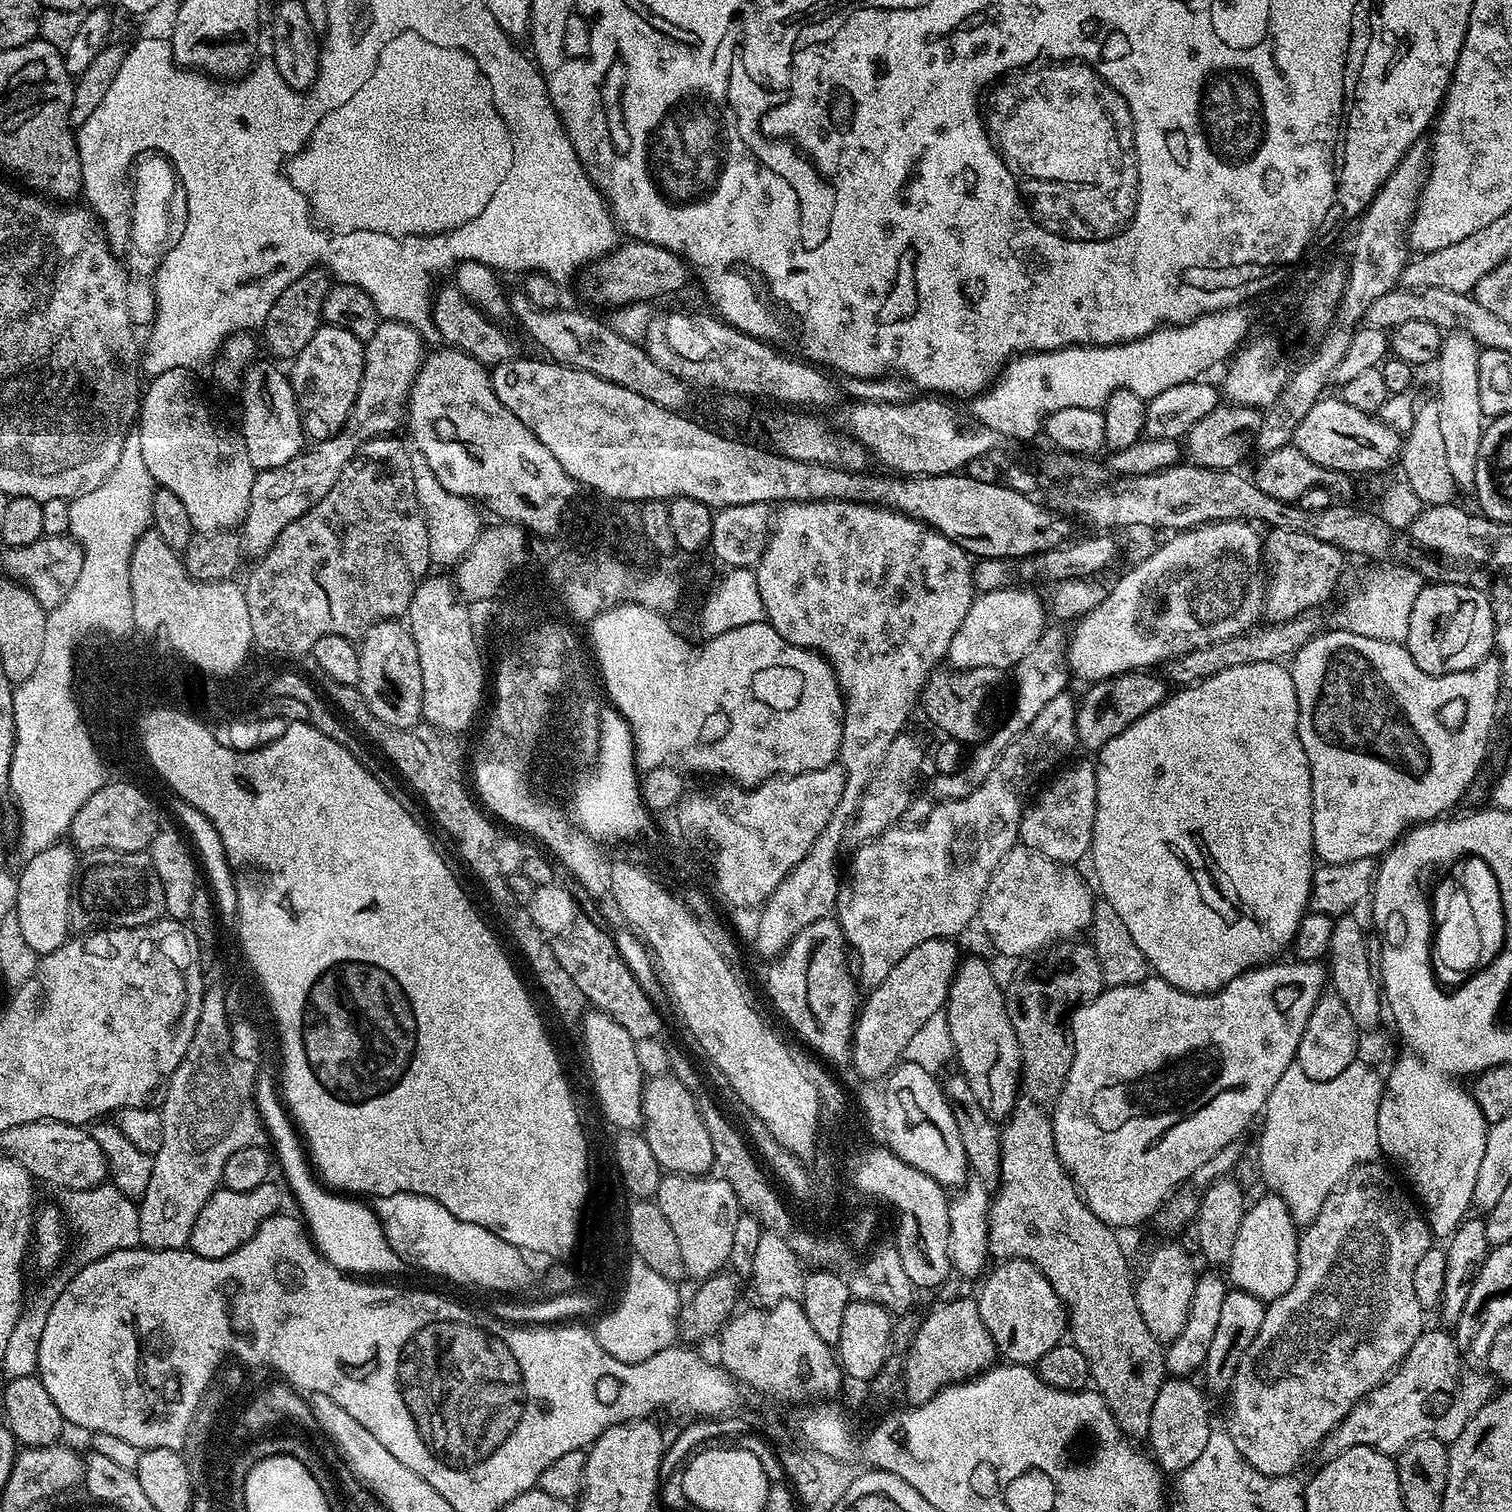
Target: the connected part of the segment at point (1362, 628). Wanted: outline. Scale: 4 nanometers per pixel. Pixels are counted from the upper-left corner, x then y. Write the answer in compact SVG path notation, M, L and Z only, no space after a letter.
M1419 571L1413 572L1384 572L1381 576L1372 576L1357 592L1352 592L1344 600L1340 608L1339 627L1345 632L1362 634L1362 638L1376 638L1382 642L1394 642L1404 644L1408 639L1410 630L1410 610L1414 610L1414 598L1426 586L1426 580Z

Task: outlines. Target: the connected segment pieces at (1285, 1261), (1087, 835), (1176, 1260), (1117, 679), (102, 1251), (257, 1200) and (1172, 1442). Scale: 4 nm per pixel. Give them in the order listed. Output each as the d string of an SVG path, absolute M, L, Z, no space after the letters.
M1267 1195L1245 1211L1242 1230L1238 1230L1238 1239L1234 1241L1234 1254L1230 1254L1230 1262L1226 1266L1226 1276L1233 1289L1271 1302L1294 1286L1300 1245L1298 1225L1292 1219L1286 1202L1282 1202L1278 1195Z
M1090 764L1068 767L1059 769L1060 776L1025 809L1020 820L1021 843L1037 855L1065 866L1076 864L1089 855L1097 806L1095 767Z
M1178 1242L1164 1244L1152 1252L1144 1273L1139 1273L1136 1285L1136 1301L1140 1307L1146 1326L1150 1326L1150 1334L1162 1342L1171 1342L1182 1334L1186 1326L1186 1318L1190 1310L1190 1302L1194 1298L1197 1269L1192 1269L1193 1257L1183 1252Z
M1148 670L1123 672L1121 676L1114 676L1111 680L1093 683L1089 687L1092 689L1081 698L1080 709L1076 712L1076 744L1089 748L1092 754L1099 753L1106 746L1106 742L1125 732L1134 722L1138 722L1138 718L1163 704L1170 692L1169 685L1152 675L1156 674Z
M110 1182L94 1188L69 1191L62 1203L62 1211L73 1233L80 1232L81 1261L97 1260L114 1250L139 1248L142 1244L140 1210L133 1197L122 1194Z
M265 1182L262 1186L249 1192L235 1192L226 1187L217 1190L208 1199L206 1206L202 1206L198 1218L192 1221L190 1238L187 1243L190 1251L202 1258L226 1258L226 1254L238 1250L238 1246L252 1239L258 1226L262 1226L266 1218L277 1215L281 1211L281 1185L272 1183Z
M1188 1378L1165 1379L1158 1390L1158 1398L1154 1401L1146 1444L1152 1447L1150 1455L1160 1465L1161 1473L1164 1474L1185 1472L1190 1462L1195 1462L1202 1454L1202 1450L1206 1450L1206 1442L1214 1430L1214 1424L1208 1421L1205 1393L1200 1393L1192 1383L1193 1381Z

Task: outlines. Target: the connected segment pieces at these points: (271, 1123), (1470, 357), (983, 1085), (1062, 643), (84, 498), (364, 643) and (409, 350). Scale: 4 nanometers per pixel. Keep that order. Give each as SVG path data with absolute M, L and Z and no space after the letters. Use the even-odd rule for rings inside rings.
M267 1058L261 1059L259 1061L258 1067L256 1069L256 1081L254 1082L254 1090L252 1091L252 1097L254 1098L254 1102L256 1103L256 1109L258 1110L258 1114L260 1115L260 1126L265 1137L269 1136L272 1139L272 1144L270 1143L271 1151L274 1153L274 1160L275 1163L278 1165L278 1168L281 1168L284 1171L284 1180L283 1183L286 1185L288 1183L288 1188L292 1191L292 1196L294 1199L300 1203L300 1208L304 1211L304 1216L302 1215L303 1223L306 1225L307 1231L310 1233L319 1253L321 1256L324 1257L328 1263L333 1264L335 1268L339 1268L341 1272L345 1274L364 1274L360 1272L396 1272L400 1268L400 1264L402 1265L402 1258L400 1255L395 1252L394 1249L388 1245L388 1240L384 1237L384 1231L382 1230L382 1226L380 1225L380 1220L376 1216L375 1211L371 1207L368 1208L364 1204L355 1204L355 1199L352 1198L345 1198L343 1195L340 1194L333 1194L321 1181L318 1179L317 1173L314 1171L313 1165L310 1163L310 1157L306 1151L306 1144L305 1141L302 1139L295 1120L292 1118L292 1113L289 1112L287 1104L284 1102L284 1097L282 1095L282 1088L281 1085L278 1083L278 1064L275 1059L267 1060Z
M1448 330L1443 333L1443 338L1440 358L1434 368L1436 384L1440 387L1440 393L1434 396L1438 406L1438 427L1444 440L1446 462L1457 489L1461 493L1472 494L1476 490L1478 450L1486 427L1482 402L1478 399L1478 358L1481 347L1472 336L1462 332Z
M976 956L961 959L948 991L946 1015L952 1047L959 1056L961 1052L959 1071L974 1090L978 1104L991 1118L1011 1116L1018 1103L1016 1091L1022 1088L1020 1047L1010 1022L1005 989L1002 984L1000 988L986 961Z
M1049 627L1044 631L1042 638L1034 646L1034 650L1030 650L1030 654L1026 654L1026 658L1022 658L1022 662L1018 662L1015 666L1016 701L1012 704L1012 717L1008 720L1009 733L1000 732L1000 730L993 731L988 739L971 753L970 759L965 763L961 772L933 775L932 794L930 793L933 801L965 800L970 794L974 794L978 786L988 781L994 766L1013 739L1025 732L1034 722L1034 718L1042 714L1042 710L1053 707L1057 703L1055 700L1063 694L1064 687L1067 686L1068 680L1070 681L1068 646L1069 641L1058 629Z
M122 450L114 471L102 482L100 488L82 494L68 505L70 510L70 536L79 544L82 552L86 546L108 546L110 542L139 540L149 531L152 523L150 498L156 495L157 485L142 460L142 450Z
M399 619L383 620L370 626L358 644L360 653L360 669L358 691L364 704L372 712L372 720L388 724L389 729L412 728L421 723L424 711L422 710L422 666L418 662L418 646L414 646L411 632Z
M384 320L374 330L374 334L364 345L364 376L376 376L376 396L372 400L388 400L388 404L359 404L357 400L350 410L348 421L343 432L352 432L349 444L340 444L340 465L347 468L367 440L375 440L377 436L395 433L396 427L406 420L408 395L412 393L412 384L424 364L426 347L417 329L408 324L399 324L396 320ZM384 408L388 408L388 416L384 416Z

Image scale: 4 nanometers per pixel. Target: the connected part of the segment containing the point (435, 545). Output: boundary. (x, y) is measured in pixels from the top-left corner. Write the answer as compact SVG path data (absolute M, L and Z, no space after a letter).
M420 466L415 469L415 474L418 502L424 515L426 530L430 534L432 563L436 566L439 564L455 565L468 555L469 550L481 534L482 523L480 524L480 516L476 513L477 505L467 496L450 494L450 490L446 490L446 486L442 486L442 482L438 482L434 470Z

